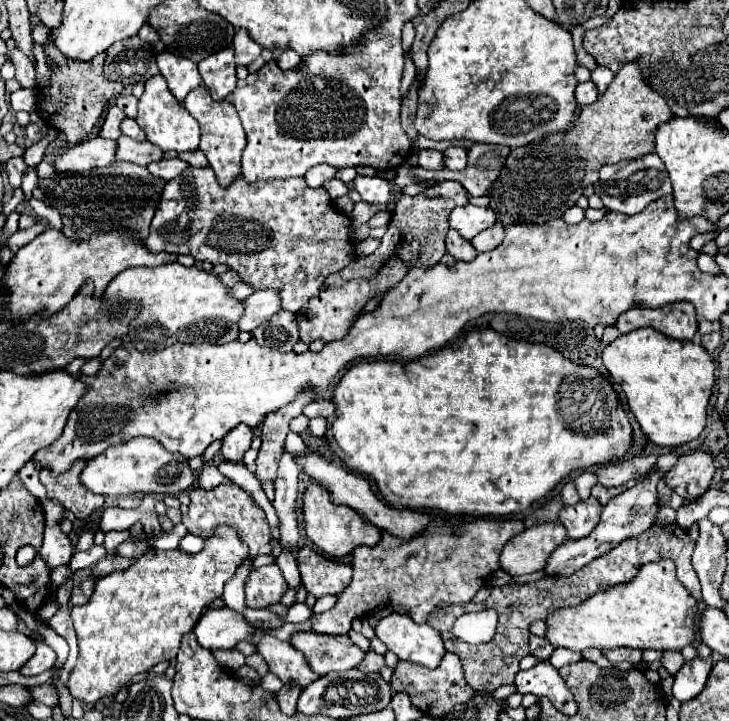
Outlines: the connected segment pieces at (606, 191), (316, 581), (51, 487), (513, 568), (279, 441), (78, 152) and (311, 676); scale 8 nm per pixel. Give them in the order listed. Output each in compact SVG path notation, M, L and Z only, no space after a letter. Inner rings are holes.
M648 153L632 161L620 161L618 165L604 165L600 169L600 181L594 183L594 193L602 199L606 209L618 211L624 215L636 215L650 201L672 193L672 183L668 179L666 167L660 161L660 157L656 153Z
M302 547L296 555L302 573L302 585L316 599L324 595L340 595L352 581L352 565L328 559L310 547Z
M78 459L70 467L70 471L62 475L52 475L52 471L46 467L40 471L40 483L48 489L48 497L60 501L78 519L88 519L96 509L104 505L102 495L94 495L82 485L80 475L84 467L86 459Z
M554 523L534 525L512 537L500 555L502 569L512 575L534 573L546 567L550 555L568 539L566 529Z
M298 393L296 401L270 413L270 417L266 417L266 421L262 423L262 447L258 451L258 459L256 459L256 477L260 481L274 481L276 477L276 469L278 469L278 461L284 449L284 439L288 435L288 423L292 417L298 417L302 413L302 409L312 403L316 397L314 393Z
M92 137L60 153L54 159L54 167L60 173L68 173L68 171L80 173L80 171L96 169L96 167L108 167L116 159L116 149L118 149L116 141Z
M262 637L260 641L260 655L268 663L270 671L284 683L292 683L300 689L306 689L310 683L318 679L318 675L310 669L308 661L294 649L290 643L280 641L276 637Z

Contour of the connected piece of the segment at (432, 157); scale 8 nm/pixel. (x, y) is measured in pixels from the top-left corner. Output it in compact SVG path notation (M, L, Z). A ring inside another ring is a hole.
M420 149L418 163L424 169L444 169L444 157L440 151L434 151L434 149Z

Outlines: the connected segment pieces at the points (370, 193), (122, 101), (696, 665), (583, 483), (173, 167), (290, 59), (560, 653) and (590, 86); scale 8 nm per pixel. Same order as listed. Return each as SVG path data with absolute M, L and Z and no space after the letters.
M356 175L354 187L362 195L362 201L366 201L366 203L388 203L390 185L386 179L378 177L378 175L374 175L374 177Z
M120 95L116 97L116 105L128 115L128 117L136 117L138 113L138 99L134 95Z
M696 657L694 661L684 663L684 667L674 675L674 687L672 687L674 697L682 703L698 697L706 687L710 669L712 669L712 659L704 661Z
M584 471L584 473L580 473L580 475L574 479L574 483L576 483L576 489L578 489L578 493L580 493L580 499L588 499L588 497L590 497L590 489L592 489L592 485L596 483L596 477L594 477L592 471Z
M178 157L174 159L162 159L158 163L150 163L148 165L148 171L154 175L154 177L162 177L162 179L174 179L178 175L182 175L190 165Z
M282 51L280 57L276 59L276 63L278 63L278 67L282 67L282 69L286 71L286 69L294 69L294 67L298 67L300 57L298 57L298 53L294 53L294 51Z
M557 648L550 656L549 661L556 669L560 669L580 659L582 659L580 652L575 652L566 648Z
M586 81L586 83L580 83L576 87L576 101L578 105L592 105L598 97L598 87L592 83L592 81Z

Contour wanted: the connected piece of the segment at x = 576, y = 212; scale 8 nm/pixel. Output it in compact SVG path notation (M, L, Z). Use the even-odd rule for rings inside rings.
M574 205L574 207L570 207L570 209L566 209L566 211L564 211L562 219L564 219L566 223L570 223L570 225L580 223L580 221L584 219L584 209L580 209L578 205Z

